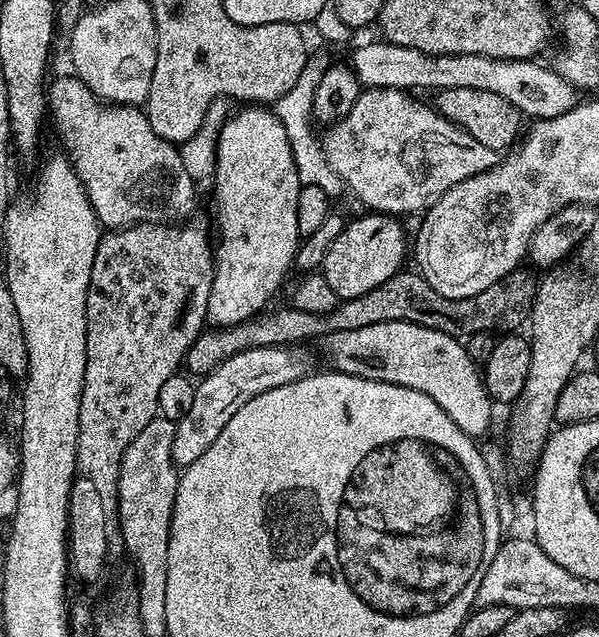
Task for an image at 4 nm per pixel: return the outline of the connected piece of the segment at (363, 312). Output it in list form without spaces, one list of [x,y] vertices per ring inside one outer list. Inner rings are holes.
[[[402,271],[391,279],[387,279],[387,283],[379,283],[379,287],[375,287],[375,291],[367,291],[367,295],[342,300],[335,311],[331,311],[327,315],[311,315],[311,311],[299,311],[292,307],[286,307],[286,309],[270,308],[268,311],[262,311],[257,316],[238,325],[223,327],[222,329],[206,328],[198,335],[195,343],[187,351],[183,362],[184,368],[186,370],[189,368],[194,373],[194,378],[200,379],[205,374],[215,371],[215,367],[219,367],[219,363],[231,359],[231,355],[239,355],[248,349],[275,347],[276,345],[297,347],[303,343],[300,341],[309,341],[312,337],[320,339],[335,331],[355,331],[355,327],[371,327],[371,323],[387,323],[388,321],[406,321],[423,327],[431,327],[435,331],[443,331],[458,339],[472,339],[478,335],[489,335],[492,329],[495,331],[494,334],[509,335],[520,330],[517,329],[520,325],[522,328],[526,324],[529,311],[533,308],[535,277],[529,273],[524,273],[524,271],[508,273],[503,279],[499,279],[499,283],[491,283],[491,287],[487,287],[487,291],[479,291],[479,295],[467,295],[467,299],[447,299],[447,295],[439,295],[439,291],[435,291],[435,287],[431,287],[431,283],[422,279],[420,272],[412,272]]]

